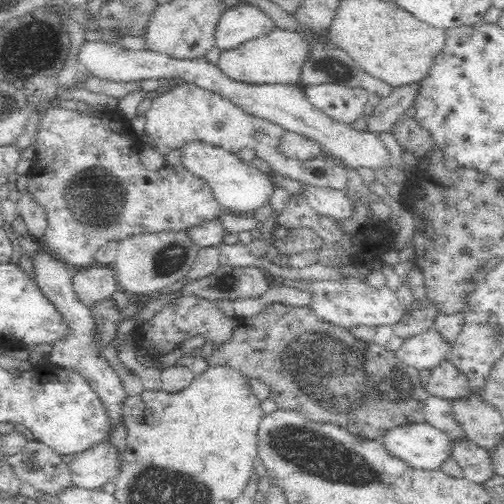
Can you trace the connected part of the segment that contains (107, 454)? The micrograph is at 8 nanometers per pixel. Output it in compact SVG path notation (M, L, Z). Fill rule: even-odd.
M108 436L100 442L96 442L94 446L90 446L88 450L77 453L69 463L71 479L73 486L87 489L102 489L107 482L114 482L115 476L119 473L120 459L122 455L118 455L118 450L112 446Z

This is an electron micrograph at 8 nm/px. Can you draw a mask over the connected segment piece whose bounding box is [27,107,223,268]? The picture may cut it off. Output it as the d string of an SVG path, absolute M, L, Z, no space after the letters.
M93 107L93 111L83 113L52 108L44 112L32 143L35 145L35 158L27 189L44 209L47 222L45 234L38 243L50 249L58 260L72 266L95 265L96 252L108 242L114 246L116 242L138 234L187 231L218 218L223 212L210 185L181 165L165 166L156 171L144 168L139 160L140 136L134 133L130 122L118 110L98 111Z

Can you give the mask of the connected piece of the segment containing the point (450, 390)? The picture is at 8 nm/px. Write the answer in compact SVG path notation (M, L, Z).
M449 359L431 370L431 376L425 386L430 395L449 401L466 399L475 394L468 377L460 372Z

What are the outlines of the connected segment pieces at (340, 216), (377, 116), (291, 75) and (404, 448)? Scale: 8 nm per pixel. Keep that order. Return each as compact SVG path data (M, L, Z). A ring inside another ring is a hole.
M302 184L302 187L301 195L316 212L340 222L345 222L352 216L352 202L344 191L308 184Z
M422 82L395 87L388 98L369 109L367 116L367 131L370 133L388 133L398 119L405 115L406 110L414 105L416 96L420 94Z
M276 27L268 34L252 38L236 48L222 51L217 65L224 74L234 81L252 85L297 84L302 65L312 50L312 42L304 32L290 32L288 29Z
M426 420L392 427L379 440L390 454L424 470L439 469L451 457L454 442Z

